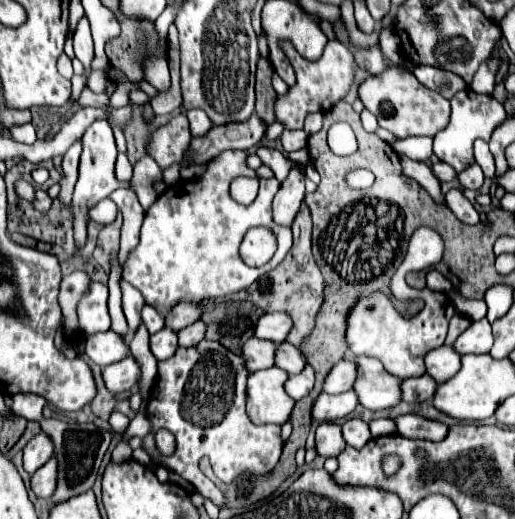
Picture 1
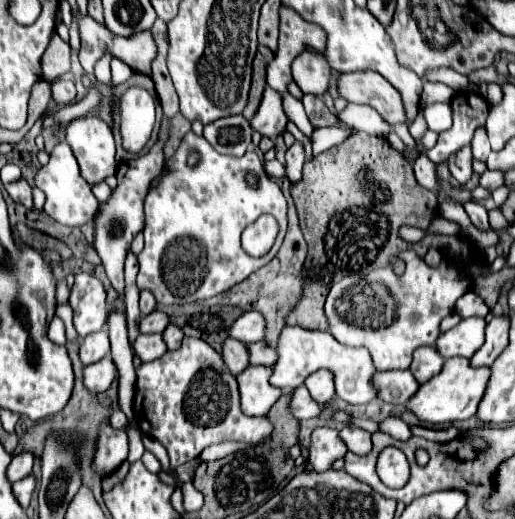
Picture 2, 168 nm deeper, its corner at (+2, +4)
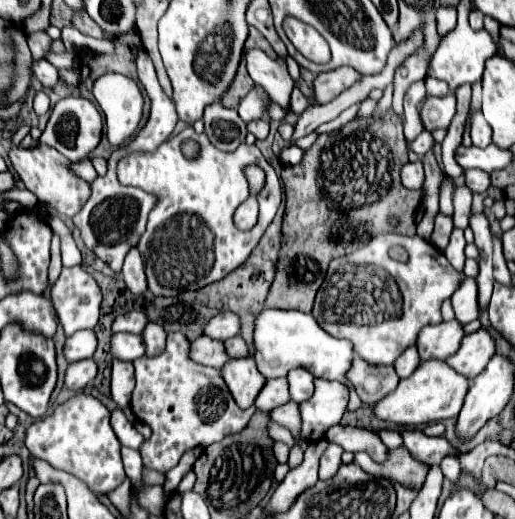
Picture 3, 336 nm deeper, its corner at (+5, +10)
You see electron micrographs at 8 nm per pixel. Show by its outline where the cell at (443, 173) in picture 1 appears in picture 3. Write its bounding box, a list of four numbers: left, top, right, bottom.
[401,161,425,189]

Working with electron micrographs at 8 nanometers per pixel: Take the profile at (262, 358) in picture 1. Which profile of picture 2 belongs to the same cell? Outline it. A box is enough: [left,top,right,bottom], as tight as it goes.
[222,337,248,375]

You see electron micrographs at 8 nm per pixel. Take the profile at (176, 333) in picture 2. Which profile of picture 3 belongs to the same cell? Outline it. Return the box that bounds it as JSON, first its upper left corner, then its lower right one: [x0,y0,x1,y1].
[143,323,165,355]

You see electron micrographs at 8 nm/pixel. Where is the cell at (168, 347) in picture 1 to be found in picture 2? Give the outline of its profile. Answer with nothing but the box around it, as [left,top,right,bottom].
[132,335,166,363]

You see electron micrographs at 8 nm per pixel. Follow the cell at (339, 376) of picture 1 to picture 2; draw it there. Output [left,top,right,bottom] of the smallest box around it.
[304,371,334,403]

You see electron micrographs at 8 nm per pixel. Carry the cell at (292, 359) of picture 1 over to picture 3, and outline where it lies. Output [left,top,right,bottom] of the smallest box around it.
[225,335,249,357]

